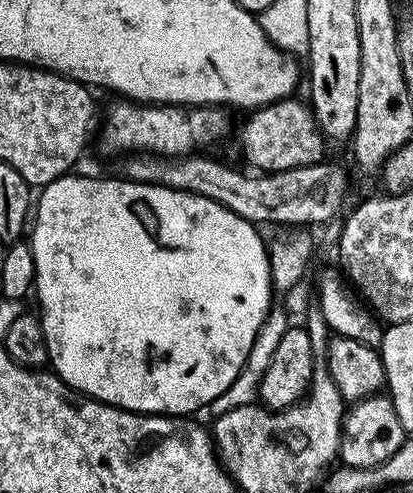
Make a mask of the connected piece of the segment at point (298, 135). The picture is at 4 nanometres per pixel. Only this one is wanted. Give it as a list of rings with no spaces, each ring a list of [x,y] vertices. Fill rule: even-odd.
[[[294,97],[282,98],[280,102],[270,102],[268,106],[252,109],[248,113],[251,115],[239,134],[239,150],[251,165],[248,167],[259,172],[274,172],[324,161],[325,139],[315,123],[311,107],[306,101],[295,101]]]

